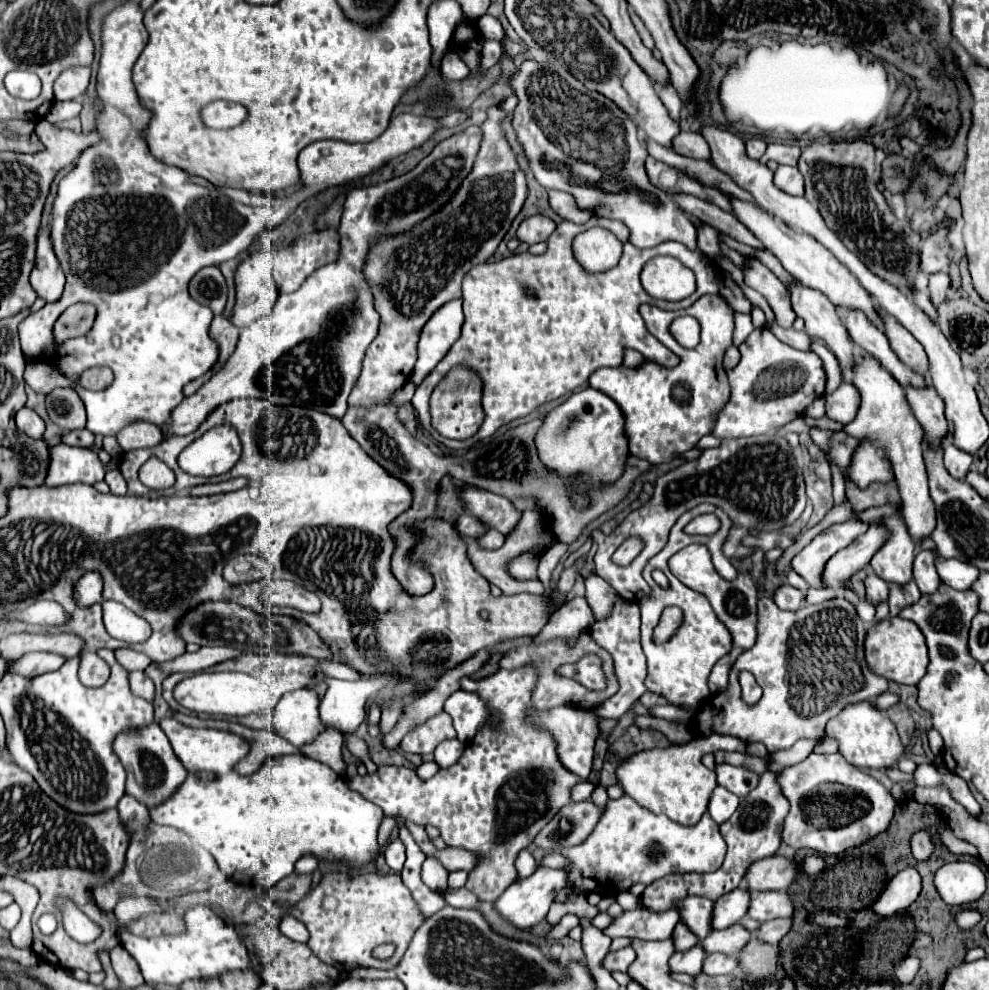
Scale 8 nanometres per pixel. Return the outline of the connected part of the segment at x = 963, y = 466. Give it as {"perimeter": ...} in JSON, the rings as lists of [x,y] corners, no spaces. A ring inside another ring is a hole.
{"perimeter":[[[948,443],[944,447],[944,465],[946,465],[946,469],[950,471],[952,477],[964,479],[968,469],[970,469],[970,463],[972,463],[972,455],[970,453],[964,453],[964,451],[956,449],[952,443]]]}

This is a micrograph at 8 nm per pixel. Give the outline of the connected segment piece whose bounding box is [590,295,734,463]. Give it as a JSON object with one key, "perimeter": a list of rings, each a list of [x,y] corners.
{"perimeter":[[[720,295],[700,297],[688,309],[690,315],[702,325],[702,339],[696,349],[682,347],[676,337],[670,333],[670,323],[686,315],[686,311],[662,311],[654,305],[642,305],[640,315],[648,331],[660,339],[670,351],[680,357],[680,363],[674,369],[666,369],[658,363],[644,361],[642,365],[630,367],[600,367],[590,375],[590,385],[606,395],[610,395],[622,409],[626,417],[626,435],[630,443],[630,453],[634,457],[646,459],[650,463],[672,461],[676,453],[692,449],[702,435],[708,435],[714,425],[718,409],[730,397],[730,385],[722,369],[724,351],[734,343],[734,319],[732,309]]]}

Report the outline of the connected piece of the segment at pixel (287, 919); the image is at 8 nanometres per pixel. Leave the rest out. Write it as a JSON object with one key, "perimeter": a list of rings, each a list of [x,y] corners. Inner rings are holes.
{"perimeter":[[[284,915],[282,917],[282,921],[280,921],[280,933],[286,935],[286,937],[290,937],[290,939],[294,939],[294,941],[300,941],[300,943],[308,941],[308,931],[292,915]]]}

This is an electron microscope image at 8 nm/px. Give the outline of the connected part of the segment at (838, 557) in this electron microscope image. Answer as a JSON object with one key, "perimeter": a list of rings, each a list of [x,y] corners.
{"perimeter":[[[870,523],[870,529],[858,537],[852,545],[838,551],[824,569],[824,581],[832,589],[838,589],[838,583],[852,577],[856,571],[866,567],[874,553],[886,543],[886,529],[878,523]]]}

